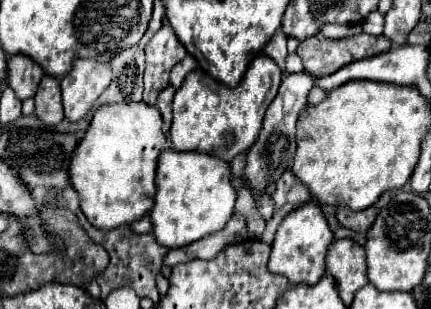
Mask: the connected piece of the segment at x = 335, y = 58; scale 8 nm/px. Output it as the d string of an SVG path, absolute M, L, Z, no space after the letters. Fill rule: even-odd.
M358 34L342 40L328 40L324 36L308 38L306 42L300 42L296 54L302 58L306 72L322 78L328 76L342 66L370 58L382 52L390 50L390 40L384 36L370 36L370 34Z

